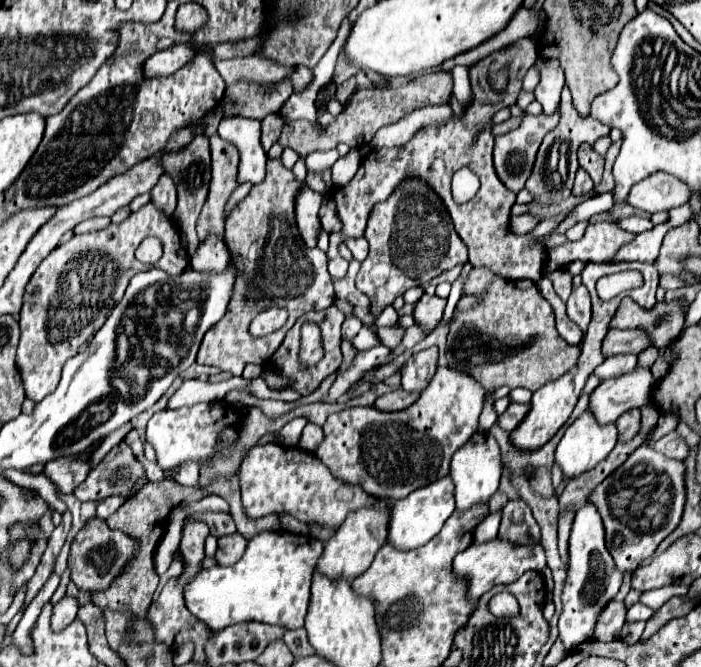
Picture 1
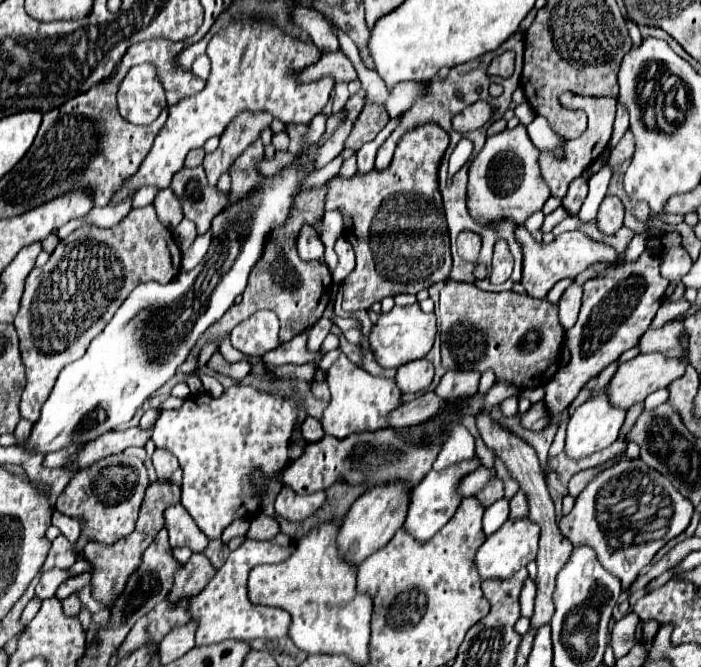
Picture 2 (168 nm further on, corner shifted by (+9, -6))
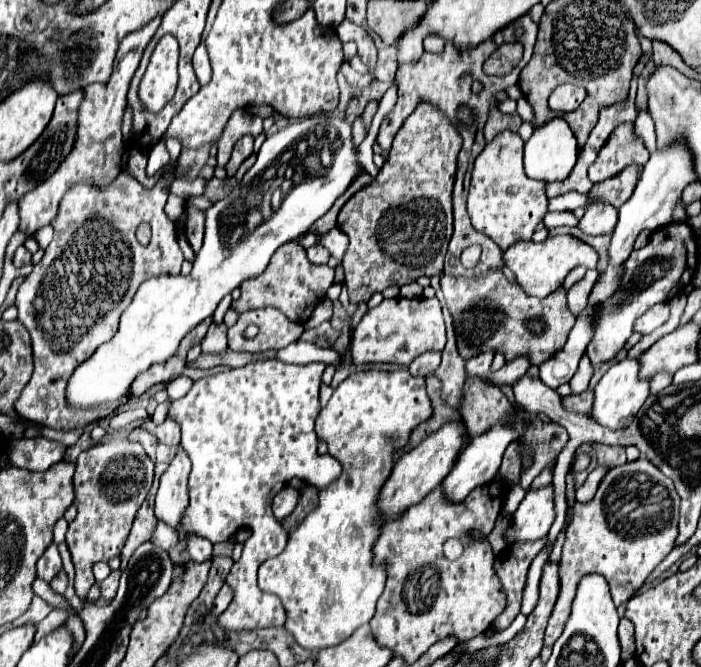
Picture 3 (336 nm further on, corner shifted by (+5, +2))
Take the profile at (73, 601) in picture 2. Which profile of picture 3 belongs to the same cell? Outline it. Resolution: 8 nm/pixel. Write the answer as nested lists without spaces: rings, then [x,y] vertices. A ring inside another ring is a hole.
[[[117,438],[79,454],[73,476],[73,504],[77,506],[77,518],[67,530],[67,546],[75,564],[75,592],[79,598],[85,598],[89,588],[95,584],[91,566],[99,560],[107,562],[121,554],[121,548],[133,526],[133,518],[151,490],[151,482],[153,462],[139,442]]]

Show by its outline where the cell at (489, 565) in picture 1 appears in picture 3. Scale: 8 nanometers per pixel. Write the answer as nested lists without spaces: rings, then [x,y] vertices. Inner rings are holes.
[[[549,484],[541,490],[529,490],[521,506],[511,516],[511,522],[505,530],[503,540],[505,544],[535,542],[547,536],[553,520],[555,520],[553,486]]]

